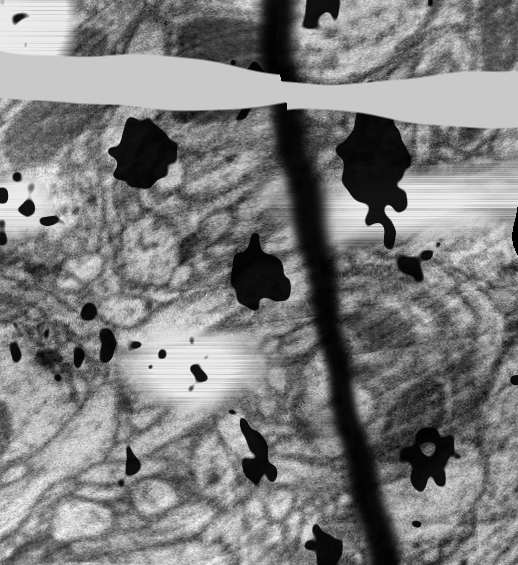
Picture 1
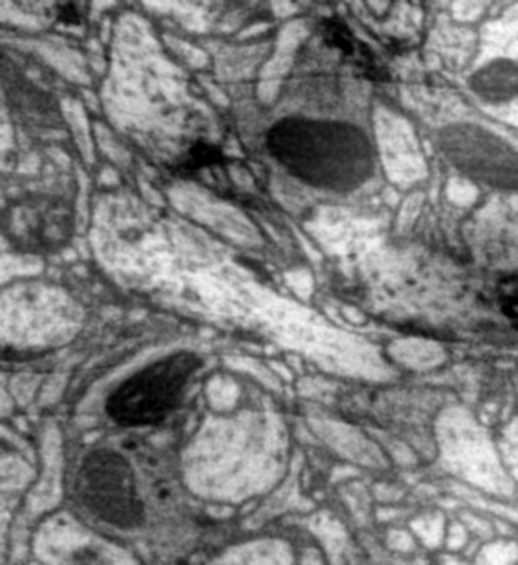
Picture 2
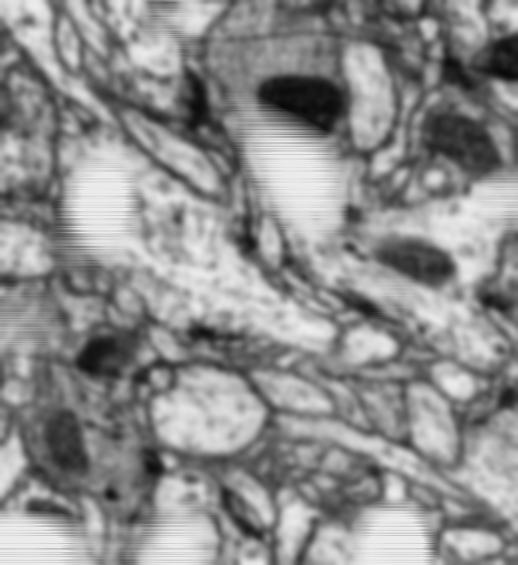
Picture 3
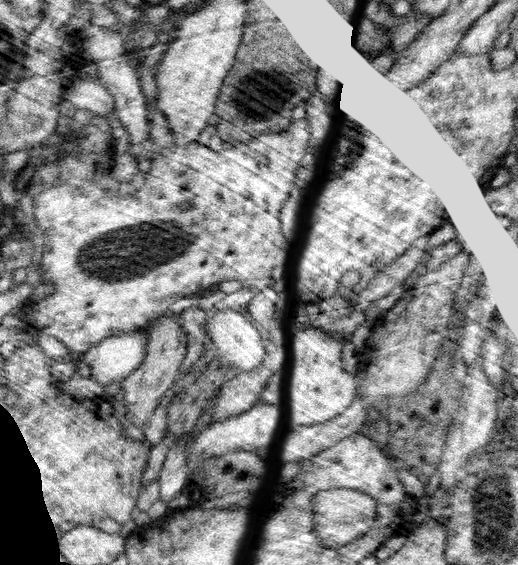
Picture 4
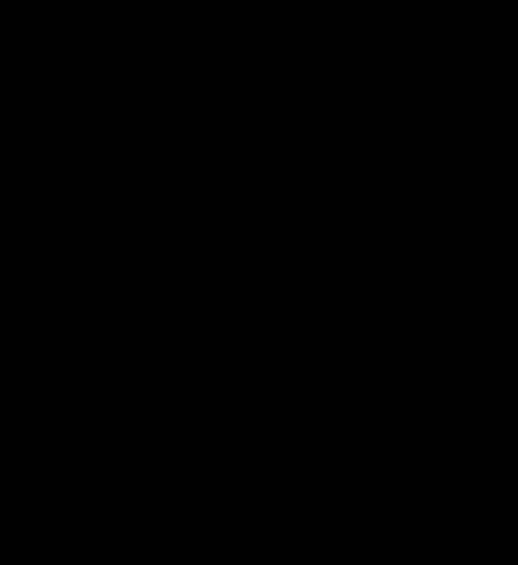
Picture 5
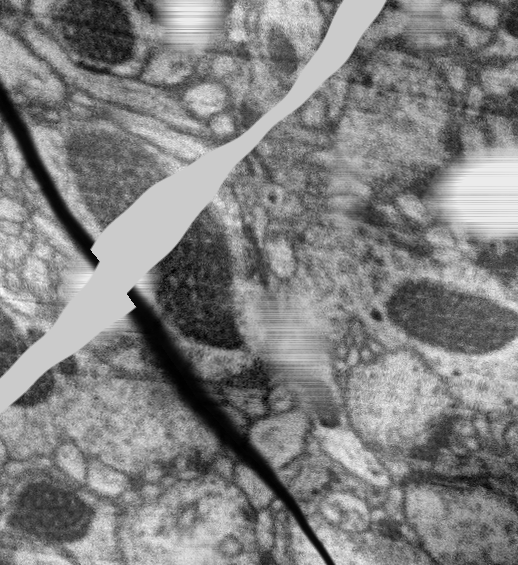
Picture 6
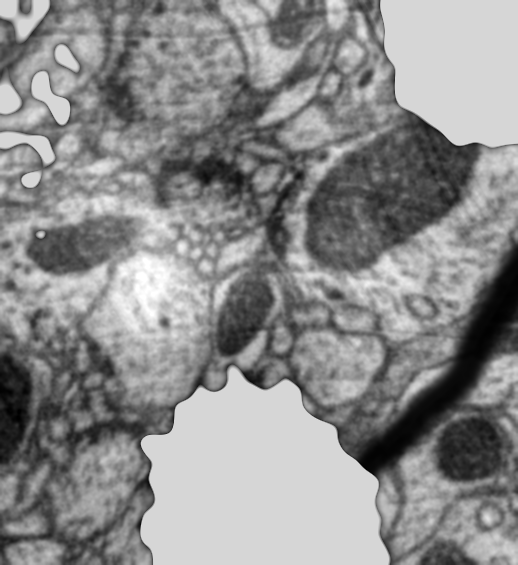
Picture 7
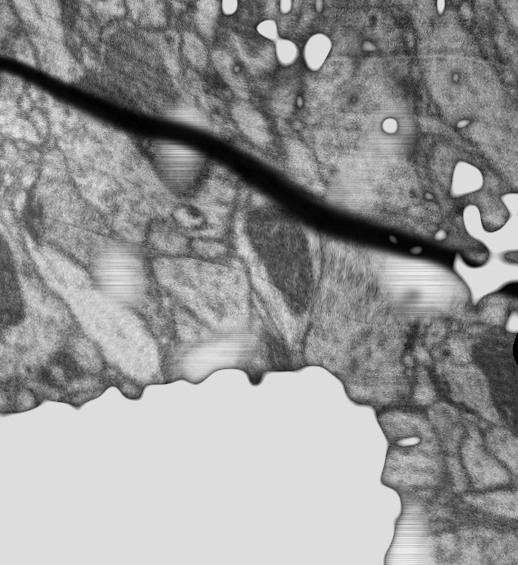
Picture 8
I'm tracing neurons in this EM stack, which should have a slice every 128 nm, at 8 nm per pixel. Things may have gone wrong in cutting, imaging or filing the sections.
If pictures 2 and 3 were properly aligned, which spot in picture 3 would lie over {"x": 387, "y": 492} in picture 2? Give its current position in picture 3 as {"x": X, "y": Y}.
{"x": 354, "y": 465}

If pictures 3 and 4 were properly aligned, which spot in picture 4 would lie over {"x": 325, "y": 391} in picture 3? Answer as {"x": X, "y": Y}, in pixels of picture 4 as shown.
{"x": 251, "y": 385}

